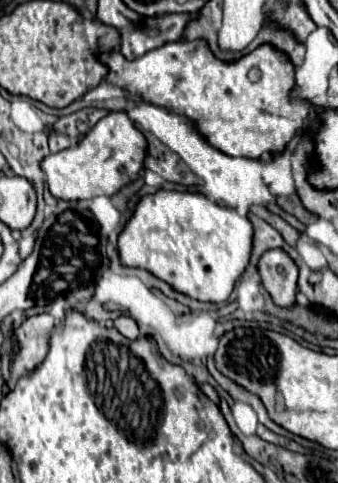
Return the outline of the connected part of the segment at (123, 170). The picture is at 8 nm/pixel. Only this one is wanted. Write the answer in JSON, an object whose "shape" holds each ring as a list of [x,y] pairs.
{"shape":[[[110,111],[102,117],[76,146],[68,147],[60,153],[48,155],[42,161],[42,171],[46,173],[46,183],[56,199],[78,201],[94,199],[100,195],[116,195],[124,185],[132,183],[144,171],[146,159],[146,137],[130,121],[126,111]]]}

